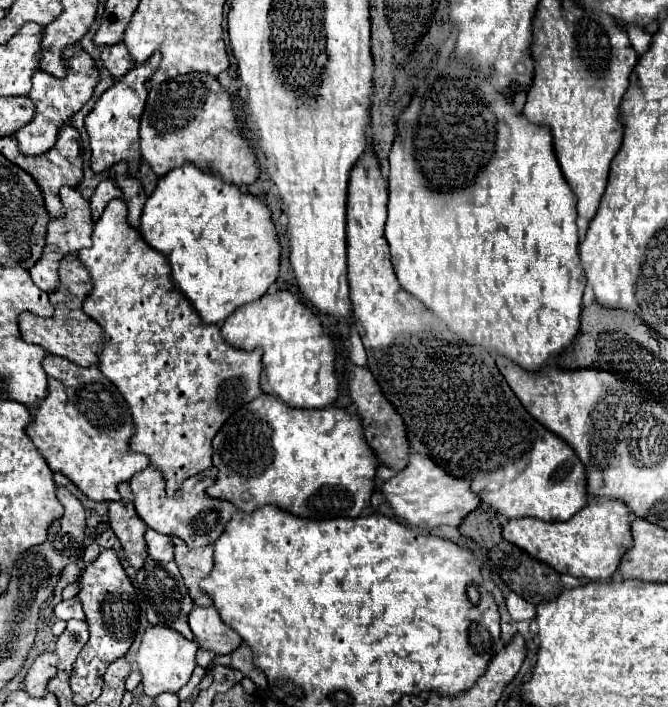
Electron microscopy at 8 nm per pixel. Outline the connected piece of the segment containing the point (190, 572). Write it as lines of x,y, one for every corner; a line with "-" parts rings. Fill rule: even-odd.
172,537
174,543
174,561
180,569
184,585
198,607
210,607
212,599
200,589
200,579
212,569
212,545
200,549
188,549
178,537

